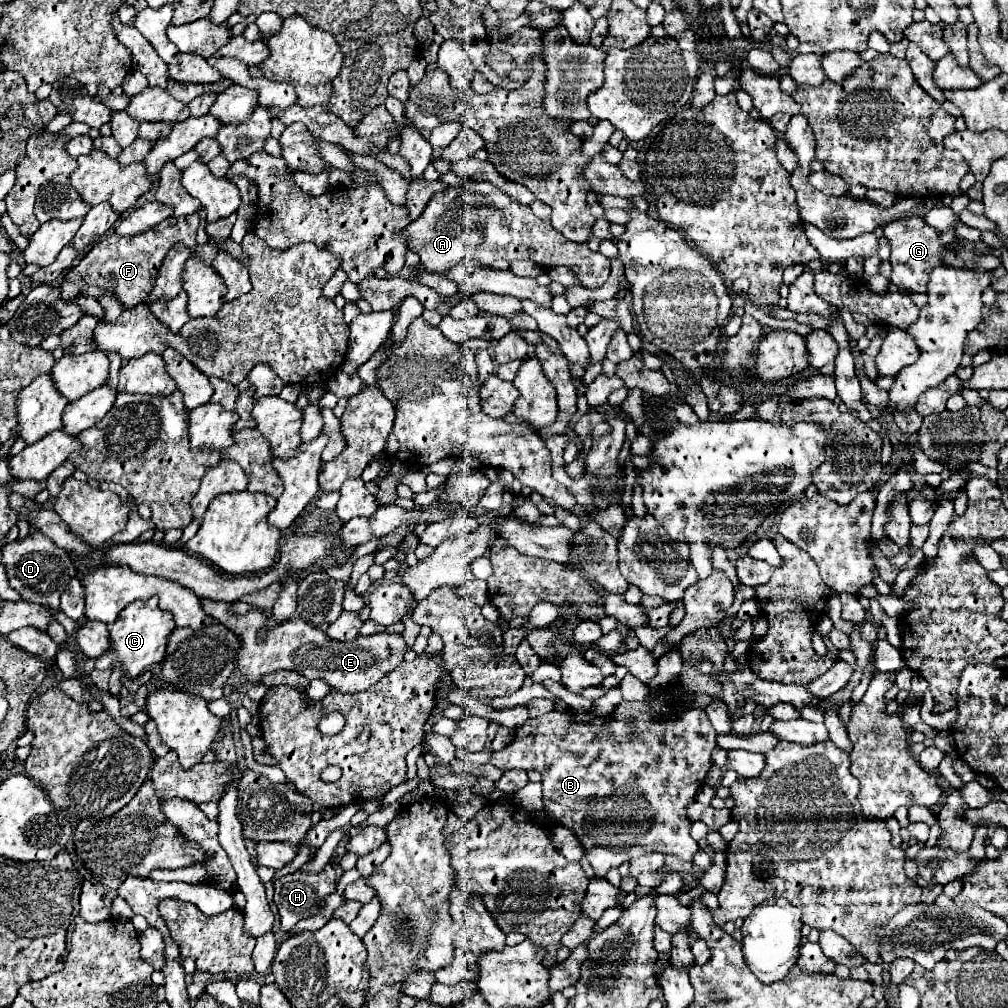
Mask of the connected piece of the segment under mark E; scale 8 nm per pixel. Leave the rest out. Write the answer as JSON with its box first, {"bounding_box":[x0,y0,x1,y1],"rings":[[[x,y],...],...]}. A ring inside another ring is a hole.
{"bounding_box":[201,598,407,694],"rings":[[[201,598],[203,612],[225,628],[235,632],[241,640],[241,650],[237,654],[237,664],[241,674],[249,682],[259,682],[261,676],[275,670],[295,670],[307,678],[321,678],[333,690],[343,694],[361,692],[377,684],[387,672],[395,670],[407,652],[403,636],[397,634],[373,634],[373,636],[357,636],[351,642],[335,642],[323,630],[307,624],[305,620],[285,620],[277,624],[267,616],[267,612],[253,608],[247,614],[239,616],[231,610],[229,602],[215,602],[209,598]],[[259,630],[265,630],[265,640],[259,638]]]}

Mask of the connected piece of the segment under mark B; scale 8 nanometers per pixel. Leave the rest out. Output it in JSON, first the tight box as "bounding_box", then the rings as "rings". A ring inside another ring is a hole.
{"bounding_box":[491,628,727,878],"rings":[[[701,628],[681,640],[683,648],[683,672],[676,684],[668,687],[668,697],[649,698],[645,702],[621,702],[615,712],[607,718],[593,718],[587,714],[555,712],[543,714],[539,718],[529,718],[521,728],[515,730],[515,738],[503,750],[493,752],[491,764],[501,770],[539,770],[543,776],[543,804],[561,826],[569,828],[585,846],[587,860],[591,862],[595,874],[603,878],[611,868],[621,866],[619,862],[631,860],[643,854],[661,852],[675,854],[683,860],[693,860],[699,844],[690,836],[691,820],[687,818],[687,804],[695,800],[695,794],[705,782],[711,768],[711,750],[715,748],[715,736],[705,710],[689,707],[685,699],[693,692],[707,692],[711,696],[723,698],[721,684],[713,678],[699,674],[697,666],[701,658],[709,658],[715,668],[721,668],[727,656],[725,640],[717,628]],[[673,712],[671,722],[655,722],[653,716]]]}

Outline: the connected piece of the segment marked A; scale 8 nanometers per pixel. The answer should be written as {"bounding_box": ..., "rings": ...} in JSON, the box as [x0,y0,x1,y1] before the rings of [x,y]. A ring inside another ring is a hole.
{"bounding_box":[405,180,611,288],"rings":[[[469,180],[463,188],[447,186],[447,190],[427,206],[427,212],[419,220],[413,220],[405,236],[409,240],[409,250],[413,250],[427,272],[445,274],[457,266],[463,258],[477,260],[481,264],[491,264],[495,260],[533,260],[545,268],[569,266],[585,288],[599,288],[607,282],[611,262],[603,254],[595,254],[587,244],[569,242],[559,234],[549,220],[537,218],[529,206],[515,204],[515,200],[503,196],[491,184],[479,184]]]}

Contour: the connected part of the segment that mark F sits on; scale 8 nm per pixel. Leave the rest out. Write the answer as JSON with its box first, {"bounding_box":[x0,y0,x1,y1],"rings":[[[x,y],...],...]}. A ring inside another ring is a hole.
{"bounding_box":[61,214,247,308],"rings":[[[189,214],[189,216],[179,216],[179,218],[167,218],[163,220],[161,224],[157,224],[155,228],[149,228],[137,236],[117,236],[117,234],[107,234],[101,242],[97,242],[91,252],[75,266],[71,268],[63,282],[61,282],[61,296],[63,300],[77,300],[79,294],[83,296],[93,296],[93,298],[99,298],[99,294],[103,294],[105,290],[111,290],[119,302],[125,304],[125,308],[133,308],[135,304],[139,302],[145,302],[149,292],[155,288],[155,278],[157,278],[157,272],[167,256],[167,252],[177,244],[177,242],[183,242],[183,244],[191,244],[191,248],[195,246],[195,254],[199,258],[205,260],[205,264],[211,264],[213,258],[215,258],[215,252],[219,248],[223,248],[225,252],[229,252],[231,256],[235,256],[237,260],[245,260],[247,262],[247,256],[243,254],[241,246],[237,242],[233,242],[231,238],[223,240],[219,246],[215,242],[207,244],[207,246],[199,246],[195,242],[195,236],[197,236],[197,230],[199,230],[199,214]]]}

